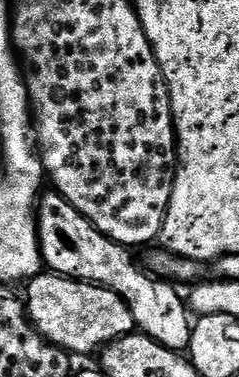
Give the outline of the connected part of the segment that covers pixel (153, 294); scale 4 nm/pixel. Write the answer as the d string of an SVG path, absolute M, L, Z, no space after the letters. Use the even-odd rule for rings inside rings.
M56 192L42 193L35 207L35 213L37 215L35 233L41 241L41 260L52 273L64 274L66 278L74 278L80 282L94 282L97 286L115 292L125 301L127 308L131 308L133 325L140 333L146 334L148 338L154 338L160 346L168 350L188 351L194 319L191 317L190 308L182 291L174 283L167 282L164 278L154 278L143 266L141 270L140 264L133 259L134 251L130 247L121 246L103 232L99 232L99 228L95 228L91 220L87 220L87 216L76 210L63 195Z

